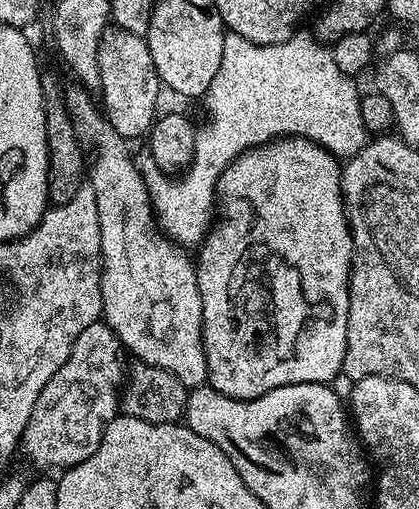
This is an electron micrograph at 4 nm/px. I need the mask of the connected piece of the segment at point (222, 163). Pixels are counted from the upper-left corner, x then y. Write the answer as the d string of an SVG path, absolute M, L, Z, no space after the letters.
M230 31L224 32L223 38L225 47L221 51L221 67L217 67L217 75L213 75L213 83L209 83L205 94L207 122L198 126L190 165L181 175L171 176L162 173L150 156L140 156L137 161L160 230L180 247L203 244L204 237L212 228L213 214L217 209L215 188L219 177L229 163L239 160L252 145L263 145L277 137L304 137L325 147L333 156L346 159L364 149L369 140L365 123L361 123L361 89L355 86L356 78L343 73L341 67L333 63L333 55L324 42L311 35L306 37L303 31L276 45L254 45L249 43L249 39L241 39L241 35Z

